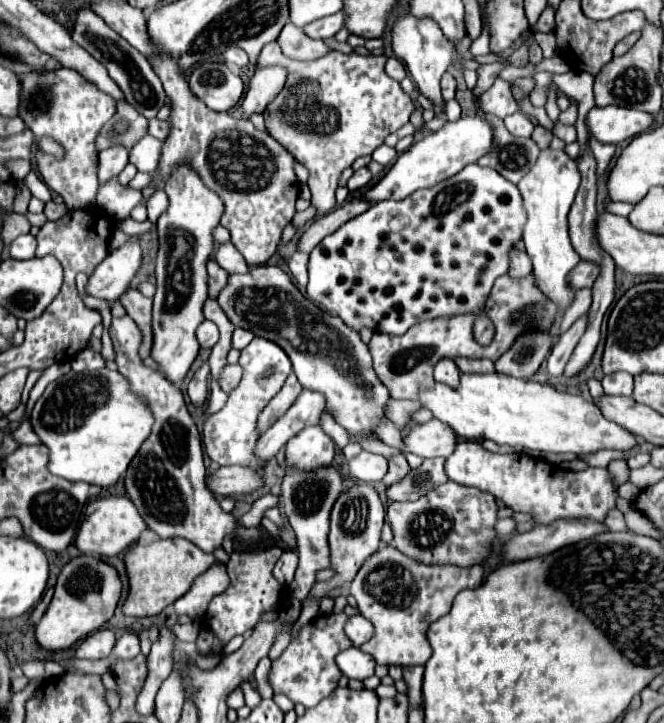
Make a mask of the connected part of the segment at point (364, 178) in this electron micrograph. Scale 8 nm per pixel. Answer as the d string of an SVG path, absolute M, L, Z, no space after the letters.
M362 167L362 169L354 171L354 175L348 179L348 189L350 191L356 191L356 189L364 187L370 179L372 179L372 173L368 171L368 167Z

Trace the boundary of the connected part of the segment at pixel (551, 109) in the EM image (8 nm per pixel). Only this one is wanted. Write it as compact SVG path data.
M552 87L552 91L548 91L550 95L548 95L548 99L546 99L545 110L552 121L558 119L560 115L560 109L558 109L558 105L556 105L556 87Z

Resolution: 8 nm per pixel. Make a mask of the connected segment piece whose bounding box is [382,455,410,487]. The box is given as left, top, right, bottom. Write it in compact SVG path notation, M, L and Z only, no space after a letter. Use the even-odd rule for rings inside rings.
M404 455L390 457L390 459L388 459L388 463L390 463L390 469L388 469L386 477L382 479L382 483L384 483L386 487L390 487L390 485L394 485L394 483L402 481L402 477L406 477L406 473L410 473L410 467L408 467L408 463L406 463Z

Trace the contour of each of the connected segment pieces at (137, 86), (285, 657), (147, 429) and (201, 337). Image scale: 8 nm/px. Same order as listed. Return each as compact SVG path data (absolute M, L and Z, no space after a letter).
M78 9L76 13L76 21L74 21L74 29L72 29L72 39L86 49L96 61L100 61L110 77L116 81L116 85L122 89L126 101L130 105L136 107L136 111L140 115L144 115L146 119L154 119L156 113L160 111L160 107L166 101L166 93L162 89L162 83L158 79L158 75L152 71L150 63L146 57L142 57L142 53L138 53L138 49L134 49L128 41L124 41L122 37L118 37L118 33L114 33L94 11L90 9Z
M328 613L328 615L316 615L310 623L306 623L298 637L292 639L292 643L282 651L278 659L272 661L268 683L272 685L274 693L286 695L294 703L302 703L304 707L314 707L324 697L328 697L342 677L334 657L352 647L352 641L344 633L344 623L348 621L346 613Z
M102 367L98 371L84 371L82 375L70 371L66 373L66 379L58 377L56 381L52 381L42 393L42 397L36 401L30 415L30 423L40 441L50 449L48 469L54 475L64 477L68 481L84 481L98 487L110 487L116 485L116 481L124 475L142 441L152 433L154 417L146 401L142 401L142 397L138 397L130 389L130 381L126 381L122 373Z
M202 321L200 327L196 329L196 339L200 343L200 347L214 347L218 341L218 327L212 321Z

